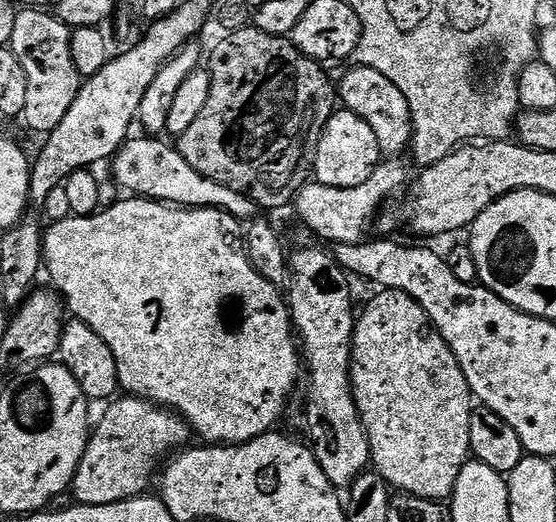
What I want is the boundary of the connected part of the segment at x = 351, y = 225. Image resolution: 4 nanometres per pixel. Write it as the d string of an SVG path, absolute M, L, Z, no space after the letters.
M397 159L382 160L373 170L373 174L363 183L359 183L359 187L331 187L320 183L307 183L295 198L297 213L317 236L329 241L325 243L357 245L366 240L368 233L365 232L371 229L377 214L390 200L388 197L399 192L401 188L404 190L410 184L411 173L409 177L408 171L401 163Z

